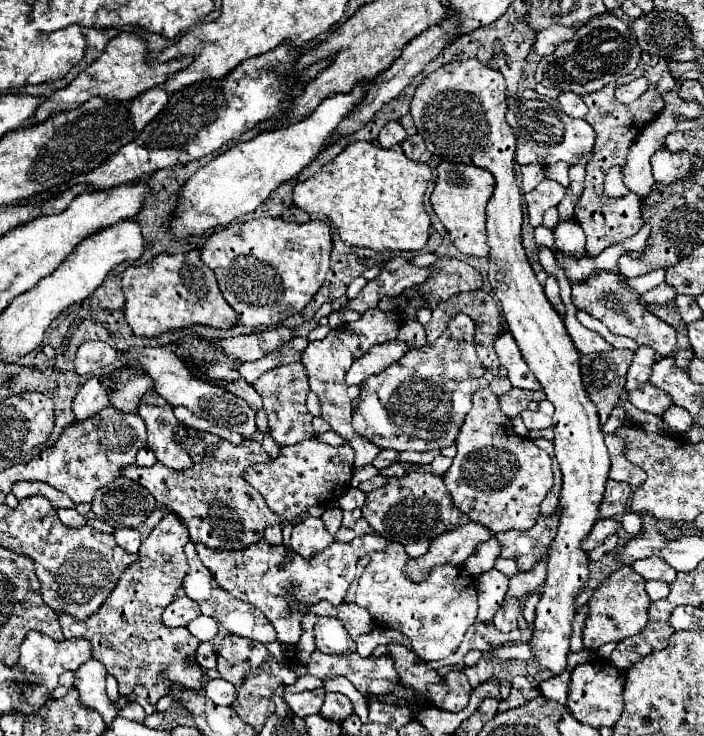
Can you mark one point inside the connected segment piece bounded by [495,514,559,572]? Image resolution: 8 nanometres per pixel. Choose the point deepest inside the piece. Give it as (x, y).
(529, 546)

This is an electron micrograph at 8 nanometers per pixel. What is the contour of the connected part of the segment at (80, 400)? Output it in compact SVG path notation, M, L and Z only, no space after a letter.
M99 374L91 376L79 390L79 394L73 400L73 412L75 412L75 422L83 422L83 418L95 416L97 410L103 410L107 404L107 394L105 386Z

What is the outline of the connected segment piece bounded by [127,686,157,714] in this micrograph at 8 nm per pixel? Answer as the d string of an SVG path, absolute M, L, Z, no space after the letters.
M137 686L137 688L127 696L127 700L129 700L129 702L137 702L137 704L141 704L141 706L145 708L147 714L153 714L155 708L157 708L155 704L149 702L149 694L147 694L147 690L145 690L143 686Z

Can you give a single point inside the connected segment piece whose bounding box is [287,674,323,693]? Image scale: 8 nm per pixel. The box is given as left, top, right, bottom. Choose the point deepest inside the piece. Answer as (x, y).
(307, 682)

